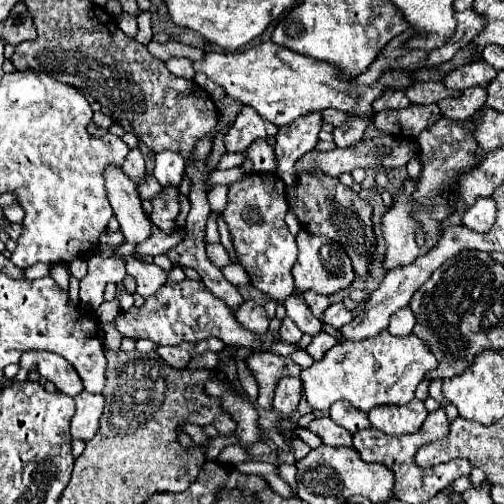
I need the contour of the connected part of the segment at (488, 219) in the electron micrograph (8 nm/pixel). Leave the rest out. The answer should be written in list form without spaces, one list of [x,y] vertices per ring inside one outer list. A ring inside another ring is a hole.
[[[482,197],[464,213],[462,223],[476,233],[488,233],[494,227],[494,219],[496,219],[494,199]]]

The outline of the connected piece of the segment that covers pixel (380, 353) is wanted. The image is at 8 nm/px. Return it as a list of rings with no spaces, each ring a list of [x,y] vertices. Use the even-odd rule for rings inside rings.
[[[382,329],[376,337],[358,343],[346,341],[334,345],[322,361],[304,369],[300,379],[312,409],[328,409],[336,401],[348,401],[356,409],[368,413],[378,405],[410,403],[418,383],[426,377],[428,371],[434,371],[436,367],[438,361],[422,339],[416,335],[398,337],[388,329]]]

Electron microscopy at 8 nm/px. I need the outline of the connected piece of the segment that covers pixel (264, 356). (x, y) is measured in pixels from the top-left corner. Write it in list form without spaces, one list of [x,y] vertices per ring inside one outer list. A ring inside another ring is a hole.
[[[254,351],[254,355],[250,355],[250,359],[246,359],[246,365],[260,387],[258,403],[264,409],[272,409],[274,389],[282,377],[300,375],[300,367],[290,357],[280,357],[280,355],[268,353],[268,351]]]

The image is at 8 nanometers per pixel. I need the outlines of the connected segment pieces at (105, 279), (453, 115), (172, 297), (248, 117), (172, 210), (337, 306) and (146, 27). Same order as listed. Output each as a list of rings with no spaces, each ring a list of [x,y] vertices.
[[[92,255],[88,259],[88,273],[80,279],[80,303],[94,311],[102,303],[102,293],[108,283],[120,283],[126,275],[126,261],[120,255],[102,259]]]
[[[476,85],[476,87],[470,87],[466,91],[462,91],[460,97],[446,97],[442,101],[438,101],[436,105],[440,107],[442,115],[448,117],[448,119],[454,119],[454,121],[464,121],[468,119],[472,113],[476,113],[478,109],[484,107],[484,101],[486,101],[486,89]]]
[[[184,279],[180,283],[166,283],[164,287],[158,289],[158,293],[146,299],[142,309],[132,307],[130,311],[120,313],[120,317],[114,323],[118,331],[124,333],[126,337],[150,339],[158,345],[178,345],[182,341],[194,343],[208,337],[218,337],[226,345],[258,347],[258,349],[268,349],[274,343],[274,335],[270,331],[262,335],[242,331],[228,305],[222,299],[214,297],[202,281],[190,281],[190,279]]]
[[[244,107],[234,121],[234,129],[230,129],[224,137],[226,153],[240,153],[250,147],[256,139],[266,139],[270,135],[276,135],[278,127],[266,119],[262,119],[252,107]]]
[[[162,187],[162,193],[152,197],[152,223],[156,223],[164,233],[172,233],[174,219],[180,213],[178,187]]]
[[[332,303],[328,307],[328,311],[326,311],[326,315],[324,315],[322,321],[328,323],[328,325],[332,325],[332,327],[336,327],[336,329],[340,329],[342,325],[346,325],[346,323],[352,321],[352,311],[348,311],[344,307],[344,303]]]
[[[149,11],[142,12],[138,17],[138,33],[136,33],[136,41],[140,41],[140,43],[148,43],[148,41],[152,41],[152,29],[151,29],[151,15]]]

